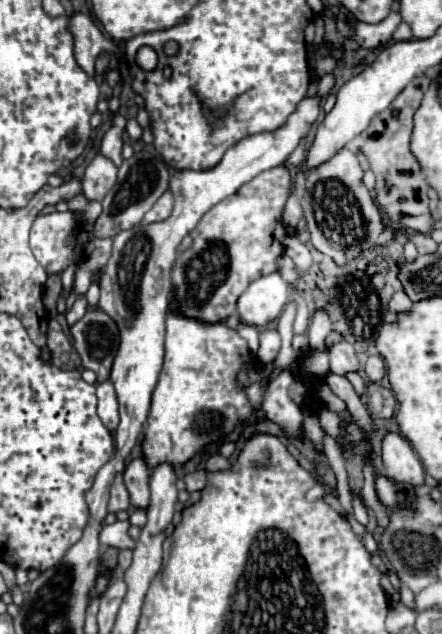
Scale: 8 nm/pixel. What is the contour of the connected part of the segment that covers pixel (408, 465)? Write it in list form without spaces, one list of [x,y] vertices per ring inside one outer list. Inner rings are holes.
[[[387,434],[381,450],[385,472],[391,480],[421,486],[425,482],[423,466],[411,444],[401,434]]]

